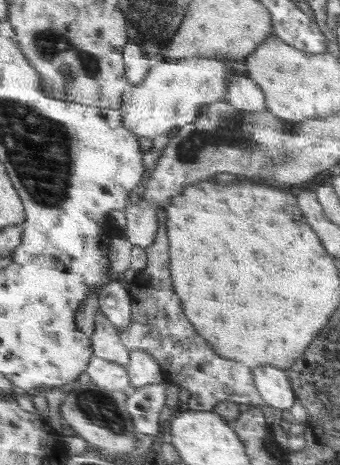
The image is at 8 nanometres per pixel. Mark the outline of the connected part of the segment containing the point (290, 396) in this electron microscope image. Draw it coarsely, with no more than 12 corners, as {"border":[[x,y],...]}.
{"border":[[264,365],[255,378],[266,405],[290,410],[299,398],[287,370]]}

